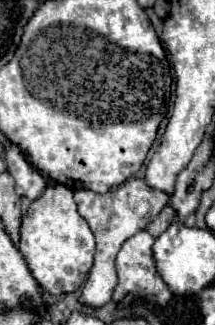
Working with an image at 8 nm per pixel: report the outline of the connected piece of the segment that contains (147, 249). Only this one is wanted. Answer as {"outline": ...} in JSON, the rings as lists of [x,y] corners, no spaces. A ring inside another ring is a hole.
{"outline":[[[138,231],[138,235],[132,235],[126,239],[122,249],[116,257],[116,273],[118,273],[118,285],[114,289],[114,299],[124,299],[126,295],[146,295],[150,301],[154,301],[158,307],[164,307],[172,293],[168,291],[166,283],[158,275],[158,269],[154,267],[154,253],[152,253],[154,237],[148,231]]]}

